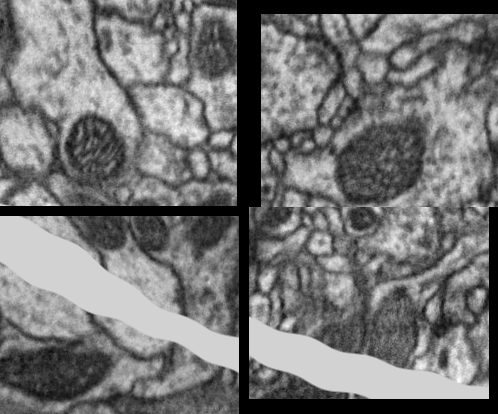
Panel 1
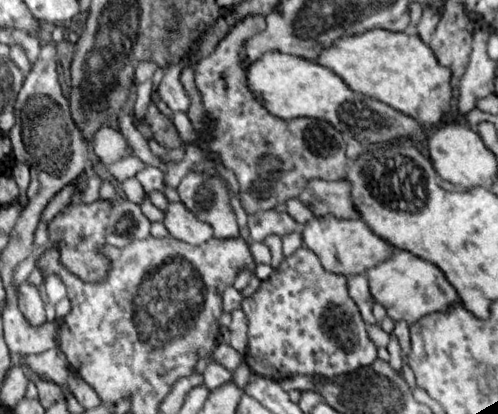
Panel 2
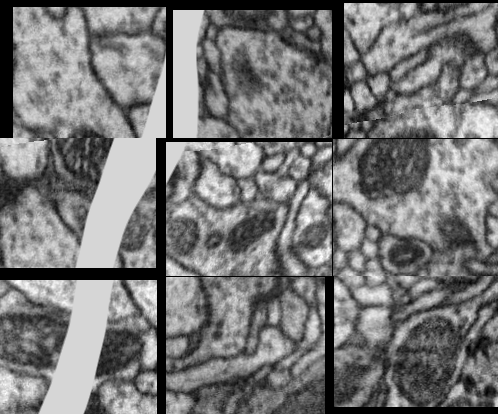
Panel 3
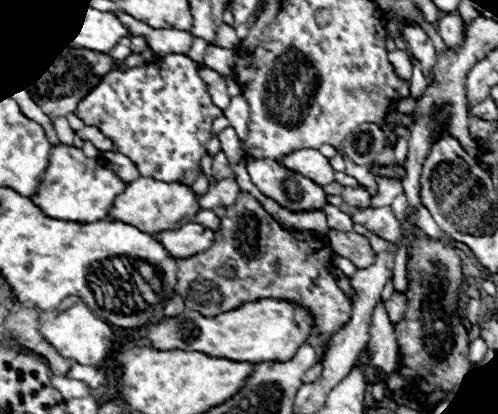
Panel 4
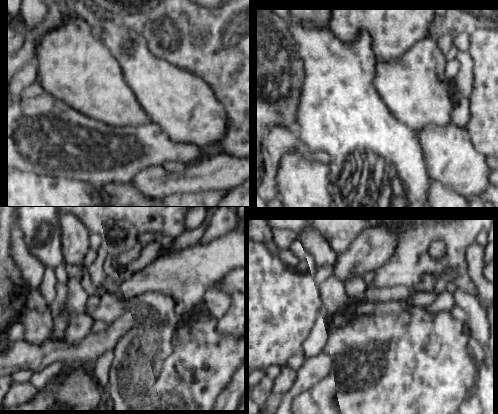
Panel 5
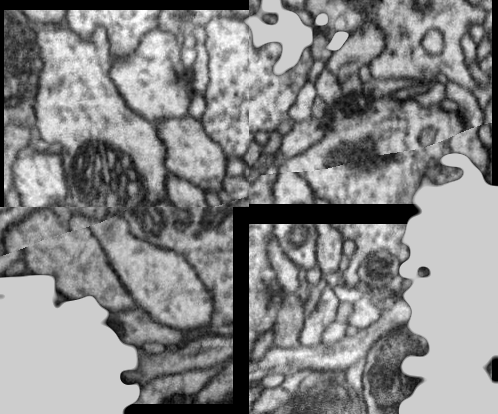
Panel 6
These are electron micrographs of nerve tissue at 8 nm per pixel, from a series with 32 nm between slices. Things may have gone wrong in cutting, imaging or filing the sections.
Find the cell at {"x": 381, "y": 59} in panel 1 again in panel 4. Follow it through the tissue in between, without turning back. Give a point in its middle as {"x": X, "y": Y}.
{"x": 227, "y": 38}

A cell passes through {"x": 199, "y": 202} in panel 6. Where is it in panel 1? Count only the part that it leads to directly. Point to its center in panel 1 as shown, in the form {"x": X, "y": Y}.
{"x": 159, "y": 158}

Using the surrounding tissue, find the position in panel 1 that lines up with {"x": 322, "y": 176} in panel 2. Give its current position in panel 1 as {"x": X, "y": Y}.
{"x": 163, "y": 185}

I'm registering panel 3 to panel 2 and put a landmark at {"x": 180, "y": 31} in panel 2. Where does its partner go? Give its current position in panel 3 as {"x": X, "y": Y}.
{"x": 233, "y": 394}

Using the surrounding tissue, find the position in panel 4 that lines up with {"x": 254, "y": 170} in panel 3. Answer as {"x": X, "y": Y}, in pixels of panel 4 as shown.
{"x": 192, "y": 204}

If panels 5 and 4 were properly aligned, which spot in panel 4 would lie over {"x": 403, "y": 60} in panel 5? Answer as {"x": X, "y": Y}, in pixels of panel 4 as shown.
{"x": 51, "y": 178}

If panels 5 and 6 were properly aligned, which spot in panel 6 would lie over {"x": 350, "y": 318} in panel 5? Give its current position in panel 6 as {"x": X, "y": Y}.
{"x": 345, "y": 111}

